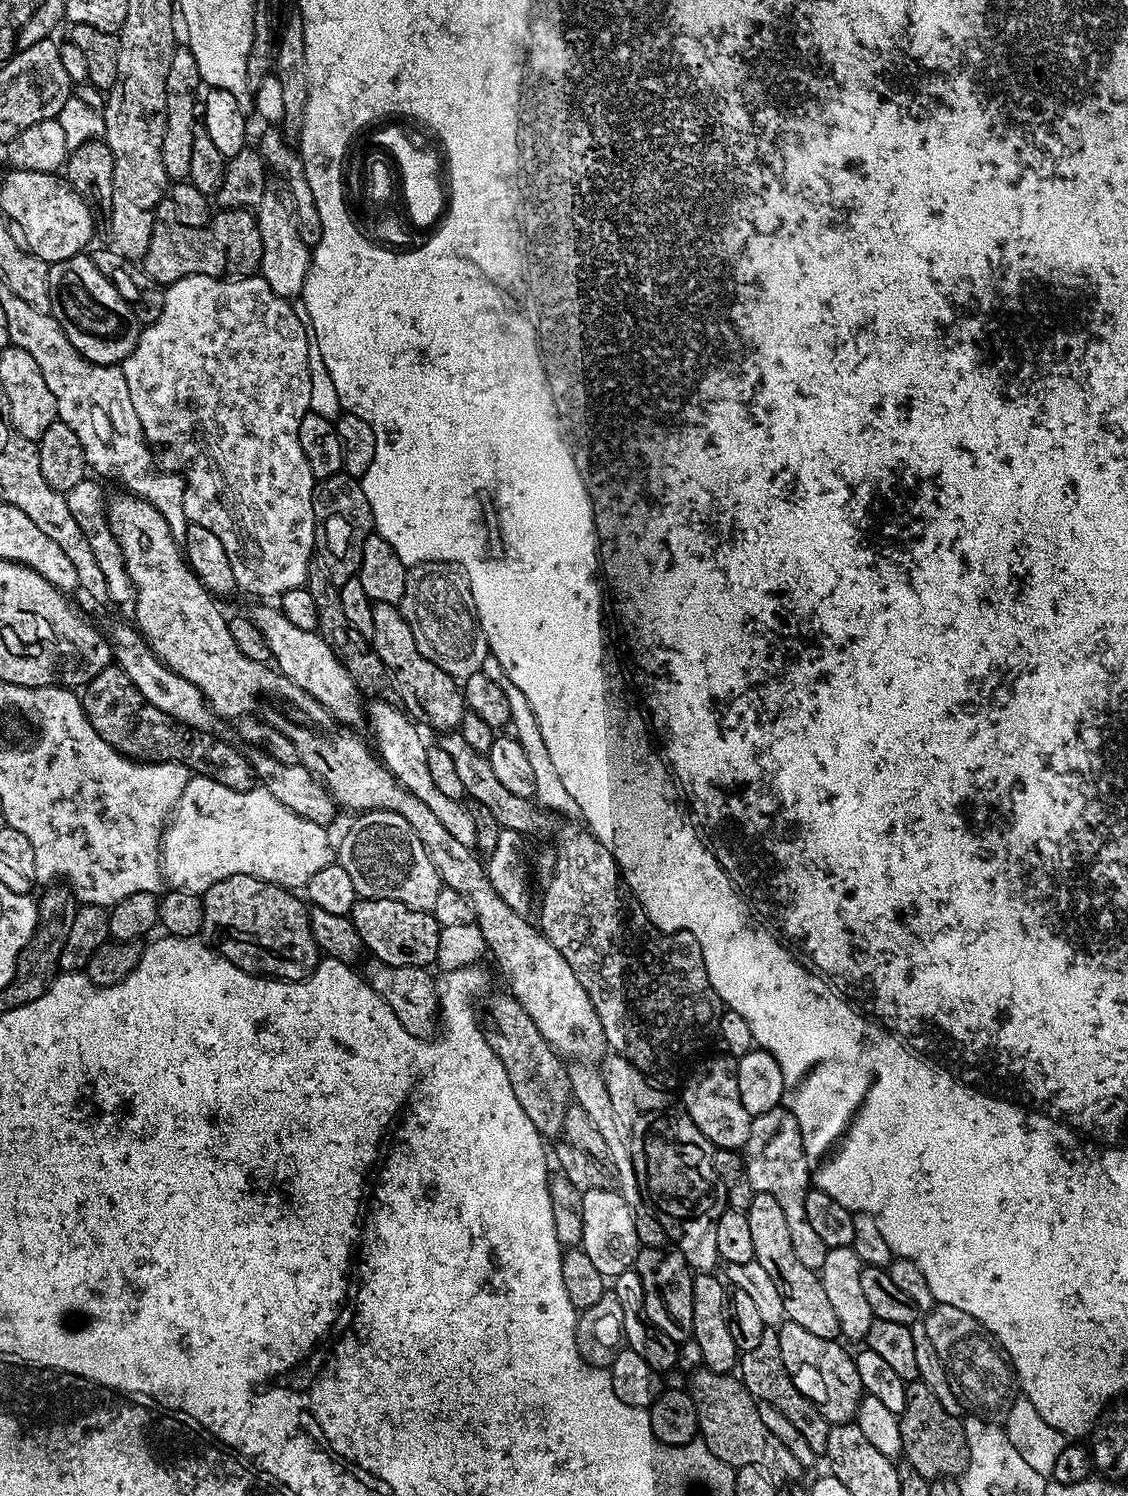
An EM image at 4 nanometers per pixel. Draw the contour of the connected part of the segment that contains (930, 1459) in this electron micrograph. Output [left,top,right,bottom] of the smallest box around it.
[898,1382,968,1480]

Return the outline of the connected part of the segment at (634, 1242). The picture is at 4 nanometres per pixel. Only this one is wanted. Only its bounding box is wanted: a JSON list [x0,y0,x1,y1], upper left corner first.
[582,1187,642,1278]

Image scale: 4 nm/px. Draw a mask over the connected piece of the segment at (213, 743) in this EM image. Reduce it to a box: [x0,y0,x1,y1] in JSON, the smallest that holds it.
[79,666,254,792]

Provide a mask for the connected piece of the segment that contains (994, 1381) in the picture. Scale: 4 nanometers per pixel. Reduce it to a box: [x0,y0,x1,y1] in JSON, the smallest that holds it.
[922,1304,1018,1418]

